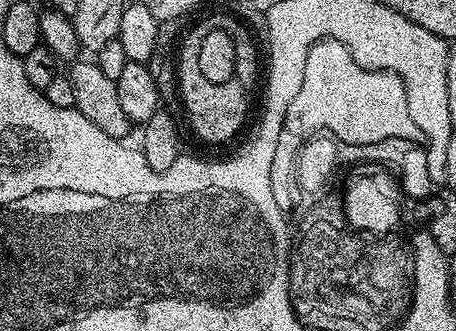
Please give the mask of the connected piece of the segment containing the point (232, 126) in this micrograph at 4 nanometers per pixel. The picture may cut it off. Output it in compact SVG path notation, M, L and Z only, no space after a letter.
M208 16L201 20L192 31L190 29L183 35L182 45L179 47L180 54L180 80L178 76L178 86L180 82L180 94L184 97L184 110L188 113L188 122L192 125L192 130L204 142L228 142L244 126L244 121L248 118L250 103L240 98L240 90L236 86L212 86L212 82L204 82L200 74L196 74L196 46L200 46L200 38L204 38L212 30L212 17Z

